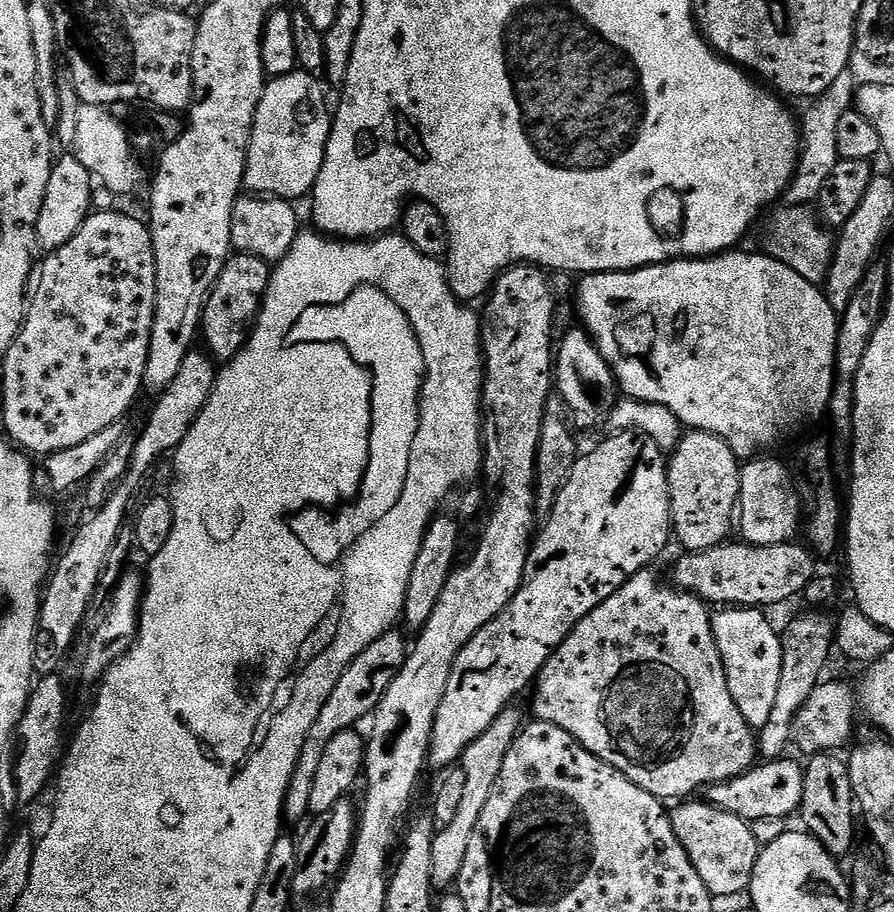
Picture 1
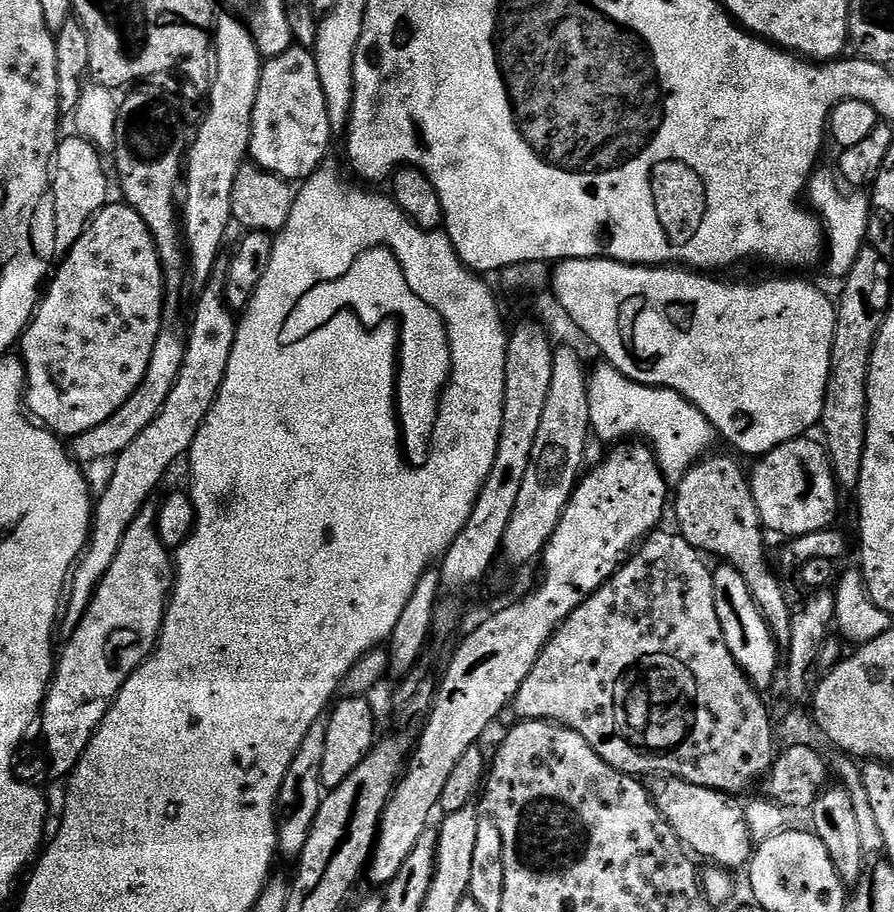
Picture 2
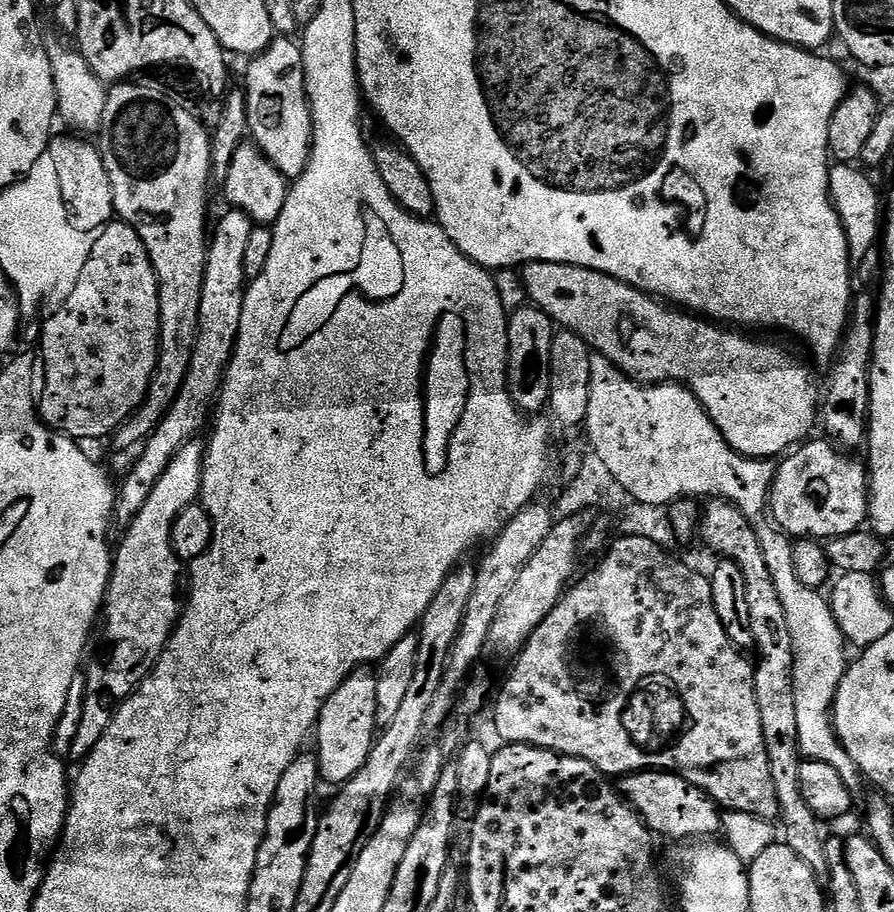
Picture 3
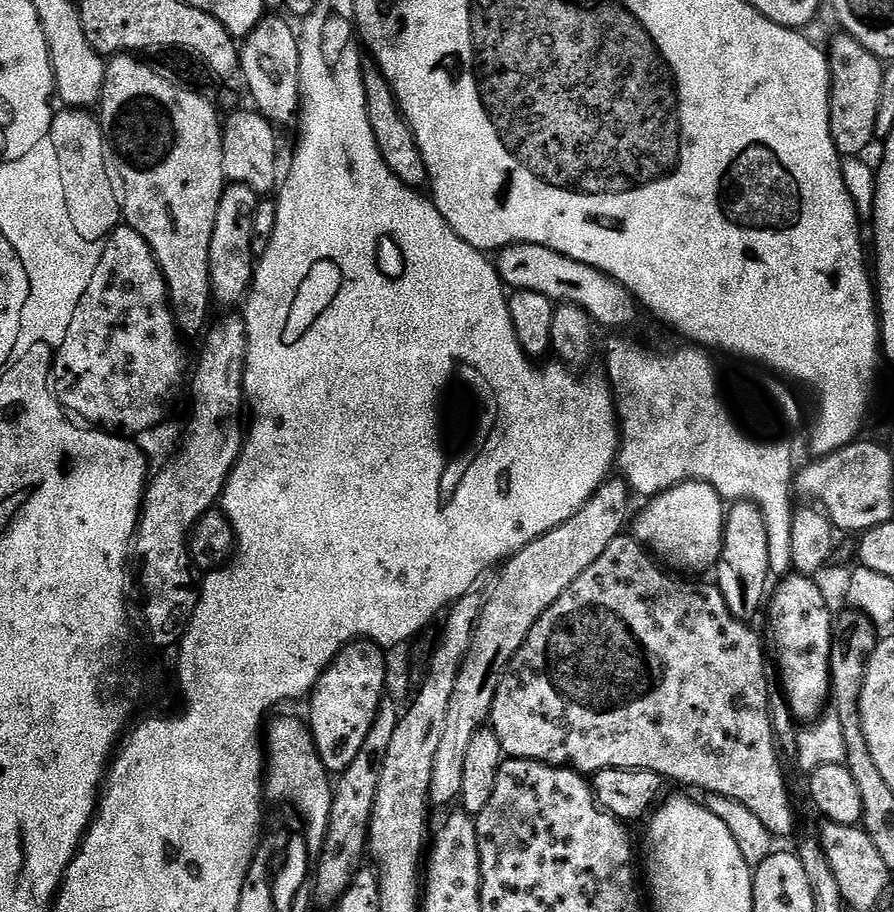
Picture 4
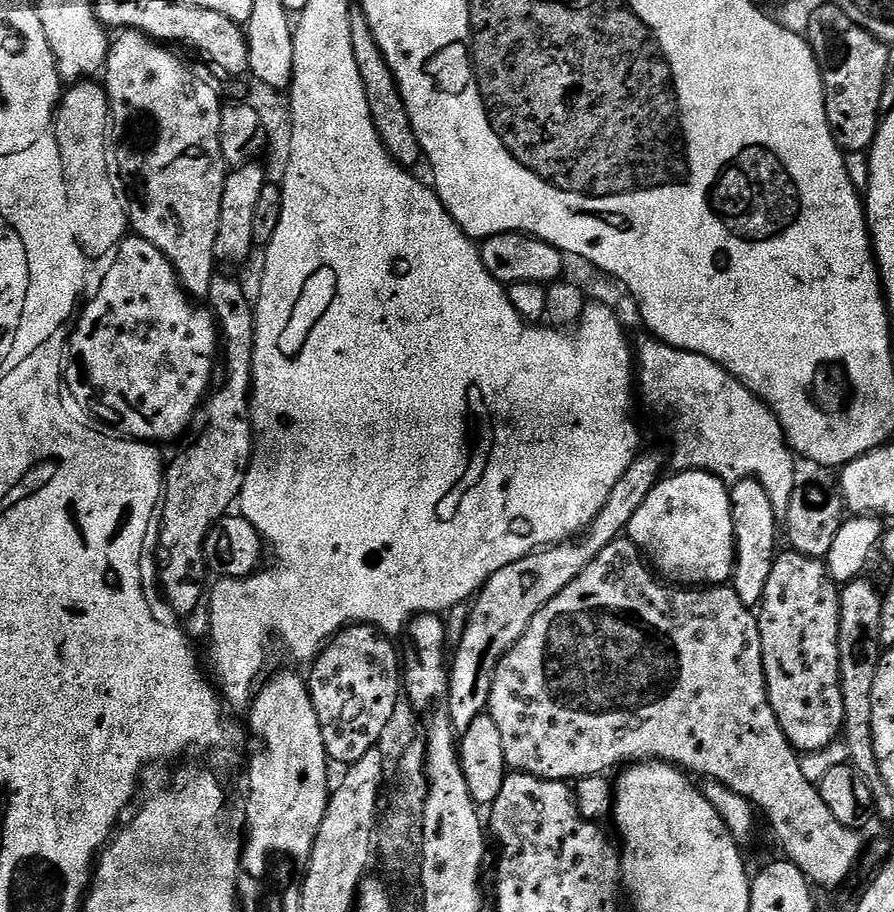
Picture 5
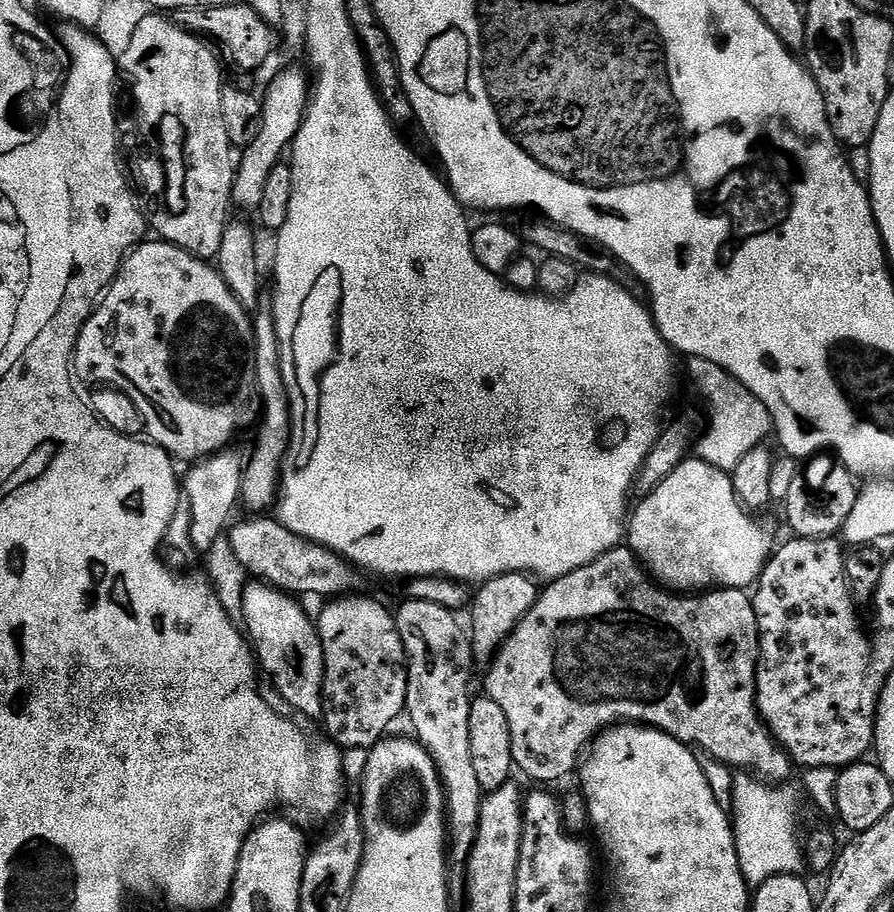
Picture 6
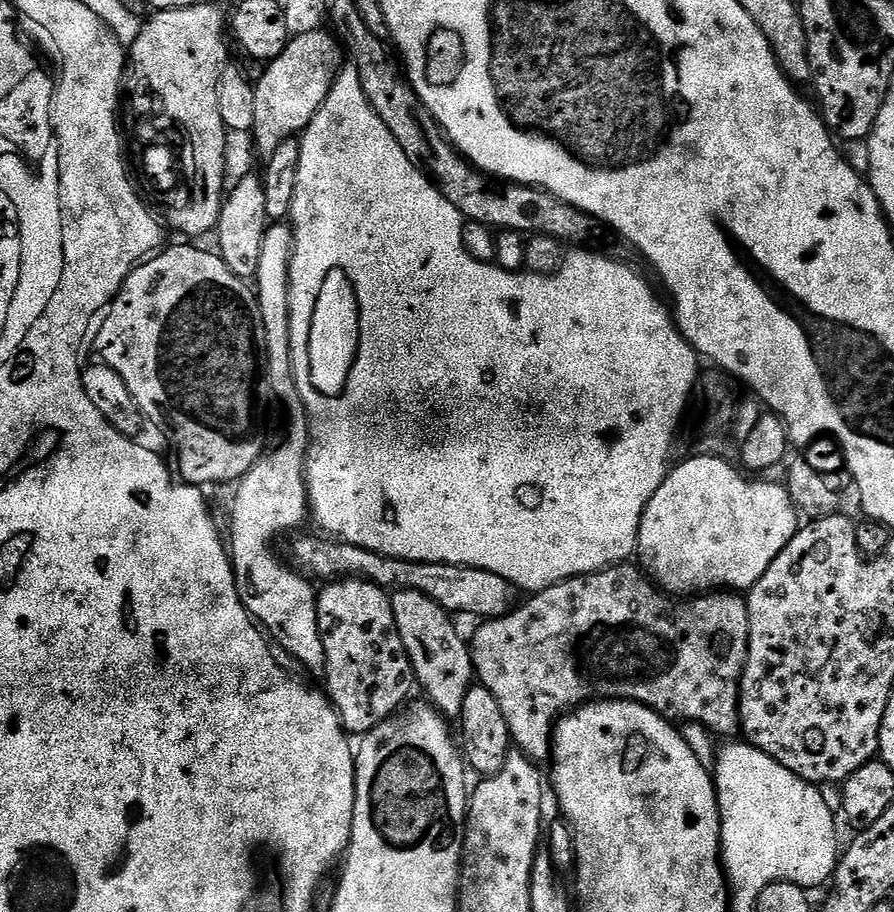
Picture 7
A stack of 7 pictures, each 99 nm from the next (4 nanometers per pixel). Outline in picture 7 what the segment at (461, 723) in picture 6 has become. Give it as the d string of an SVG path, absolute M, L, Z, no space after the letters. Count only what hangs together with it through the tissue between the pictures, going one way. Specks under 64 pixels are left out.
M405 588L393 591L391 598L394 622L412 663L415 683L424 687L427 703L441 716L459 717L462 702L466 702L466 694L474 687L469 641L460 637L459 630L452 625L453 617L426 594Z

